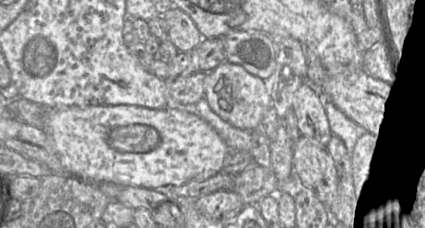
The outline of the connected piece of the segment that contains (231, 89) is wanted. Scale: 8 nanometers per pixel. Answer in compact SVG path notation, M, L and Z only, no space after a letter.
M226 61L206 73L203 99L220 118L242 130L258 128L264 113L271 106L271 95L265 80L248 73L239 65Z

